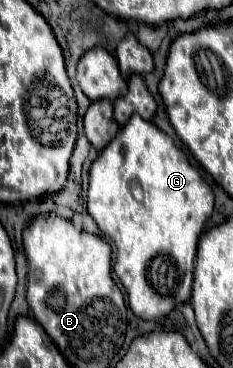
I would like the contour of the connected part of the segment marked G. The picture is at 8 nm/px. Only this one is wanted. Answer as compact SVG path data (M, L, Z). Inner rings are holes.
M132 115L112 143L96 157L88 175L88 213L98 223L100 233L116 247L114 271L128 293L134 315L144 321L168 315L172 309L188 301L192 293L192 269L198 237L214 209L212 189L174 141L154 123L144 121L138 115Z

